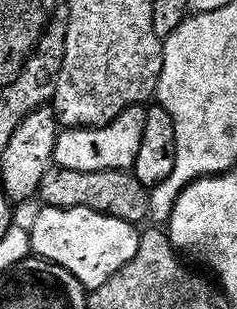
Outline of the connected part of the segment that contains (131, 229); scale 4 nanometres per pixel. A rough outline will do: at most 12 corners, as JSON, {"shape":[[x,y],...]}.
{"shape":[[43,206],[39,259],[87,292],[132,257],[140,231],[92,209]]}

